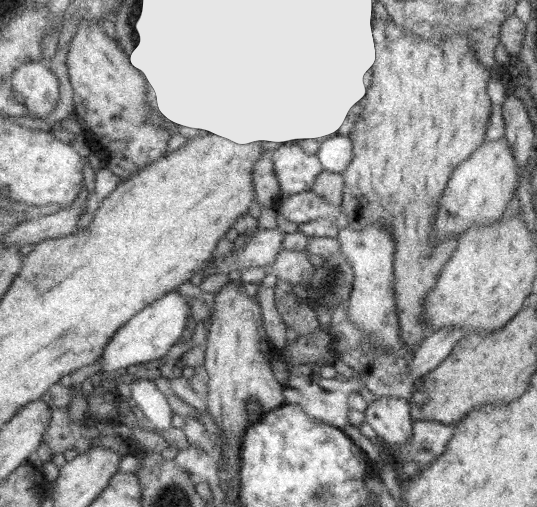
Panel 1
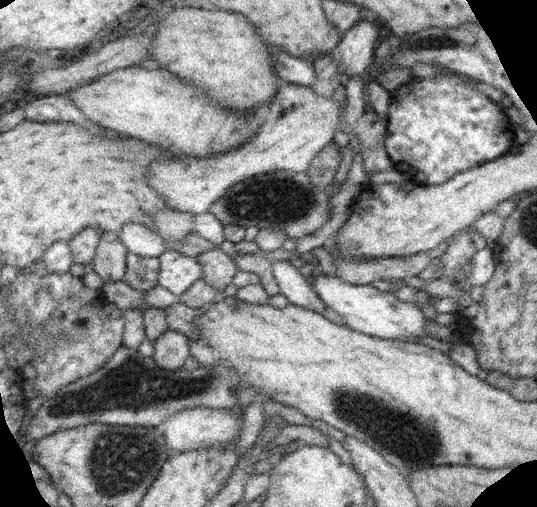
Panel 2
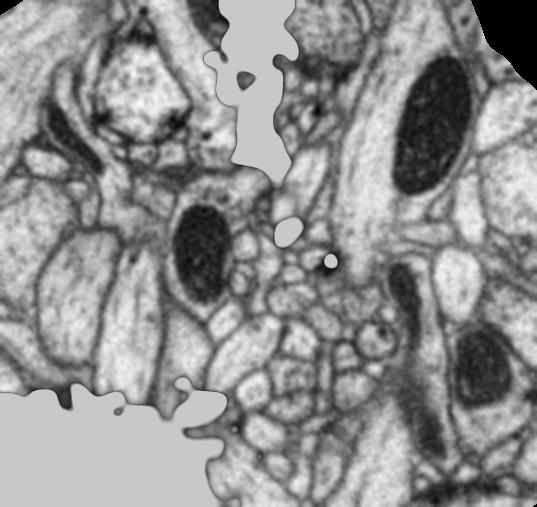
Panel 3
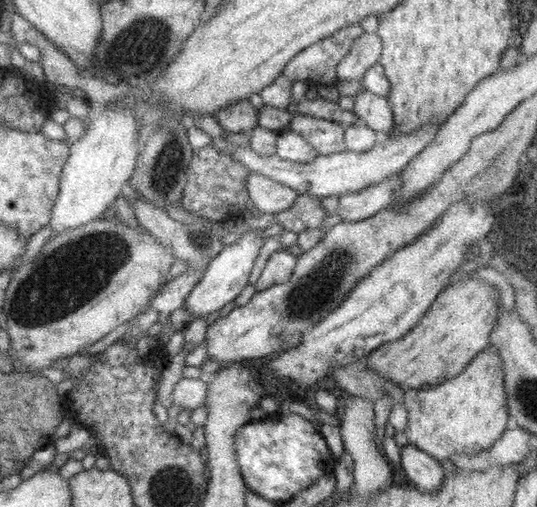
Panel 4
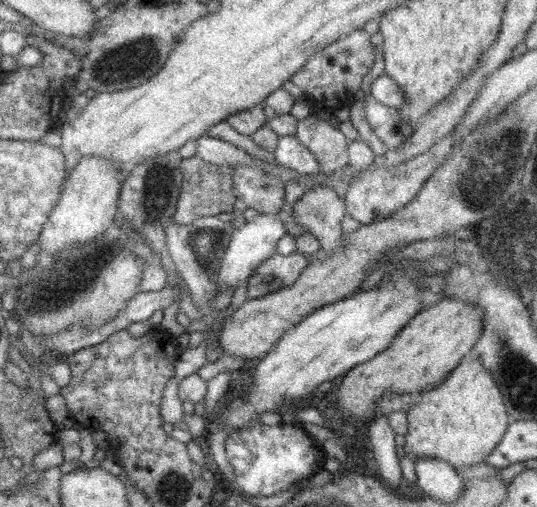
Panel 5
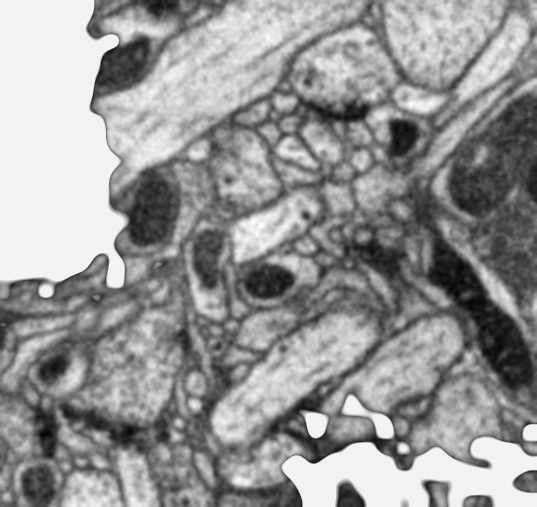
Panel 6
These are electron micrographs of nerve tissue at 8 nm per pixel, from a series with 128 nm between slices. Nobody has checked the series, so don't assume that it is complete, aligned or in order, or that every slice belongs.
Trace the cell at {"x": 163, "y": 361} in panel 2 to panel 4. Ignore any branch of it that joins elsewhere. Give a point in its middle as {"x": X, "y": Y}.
{"x": 239, "y": 117}

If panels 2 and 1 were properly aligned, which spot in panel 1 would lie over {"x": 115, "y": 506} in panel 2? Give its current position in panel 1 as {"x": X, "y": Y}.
{"x": 118, "y": 4}

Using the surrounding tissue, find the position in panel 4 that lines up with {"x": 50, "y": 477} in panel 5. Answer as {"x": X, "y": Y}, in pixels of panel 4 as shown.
{"x": 51, "y": 477}

